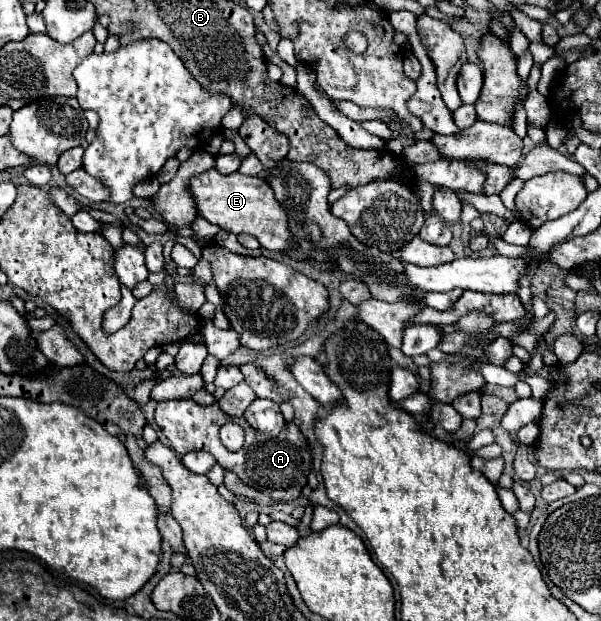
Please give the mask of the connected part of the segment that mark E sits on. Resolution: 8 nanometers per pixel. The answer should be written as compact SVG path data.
M210 168L188 182L188 190L196 204L196 214L206 218L212 224L218 224L220 228L234 232L234 234L250 234L254 236L262 248L280 252L286 248L292 248L292 234L288 232L286 214L276 202L270 186L258 178L258 176L244 176L240 172L234 174L220 174L216 168Z

